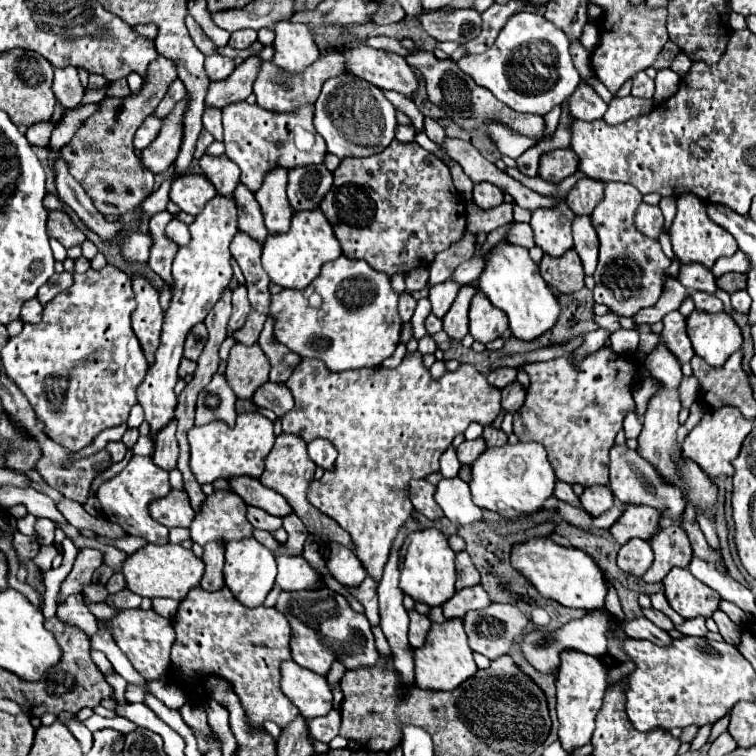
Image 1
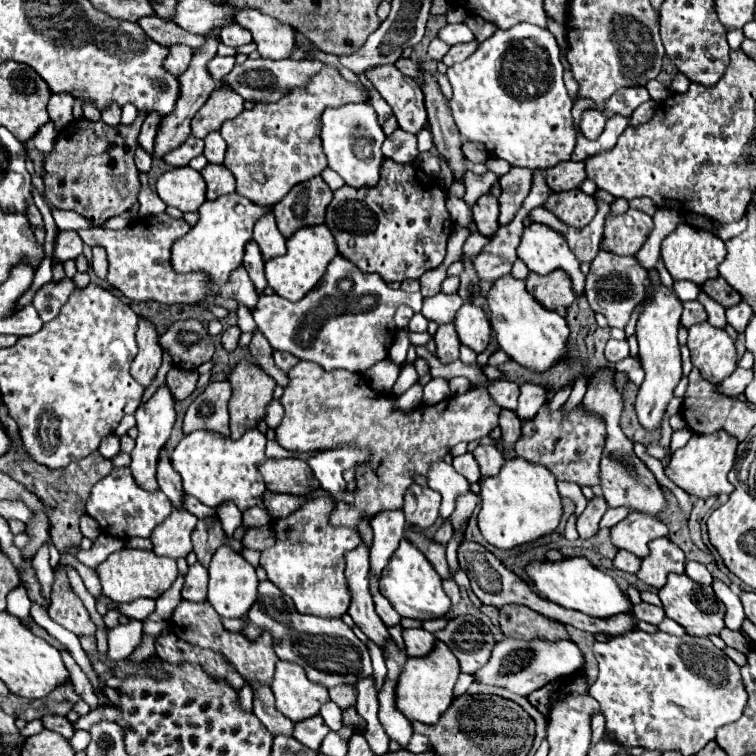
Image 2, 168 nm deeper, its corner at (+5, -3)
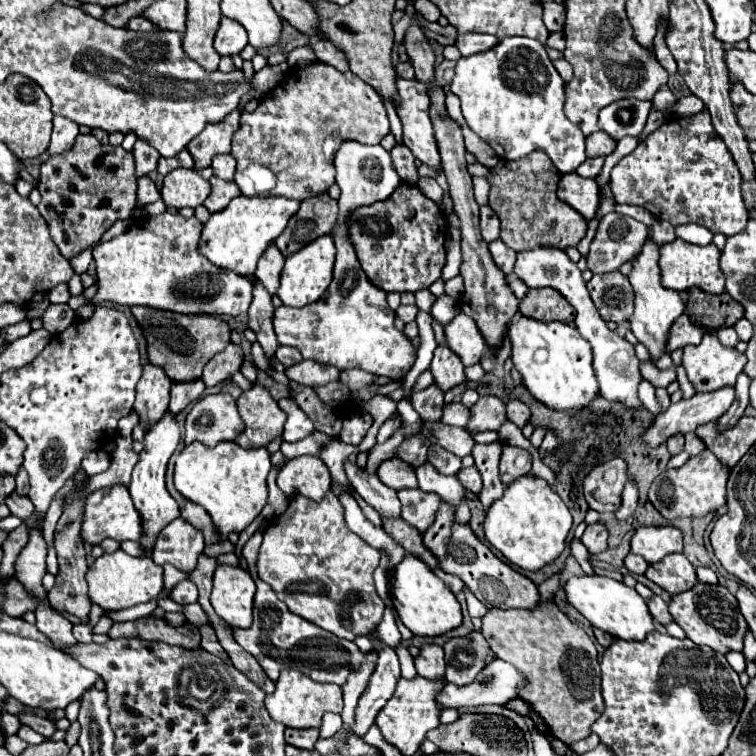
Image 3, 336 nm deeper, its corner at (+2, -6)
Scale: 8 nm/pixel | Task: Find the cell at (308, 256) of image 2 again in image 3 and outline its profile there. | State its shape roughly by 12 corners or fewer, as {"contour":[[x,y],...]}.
{"contour":[[333,237],[285,259],[277,295],[289,307],[319,301],[331,283]]}

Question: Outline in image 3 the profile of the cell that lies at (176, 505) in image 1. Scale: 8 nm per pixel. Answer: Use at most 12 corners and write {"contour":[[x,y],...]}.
{"contour":[[179,517],[159,533],[157,565],[195,569],[203,533]]}

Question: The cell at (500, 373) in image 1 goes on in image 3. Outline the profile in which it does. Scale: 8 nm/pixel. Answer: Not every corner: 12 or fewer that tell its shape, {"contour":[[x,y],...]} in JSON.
{"contour":[[507,399],[507,417],[523,429],[531,411],[525,403]]}

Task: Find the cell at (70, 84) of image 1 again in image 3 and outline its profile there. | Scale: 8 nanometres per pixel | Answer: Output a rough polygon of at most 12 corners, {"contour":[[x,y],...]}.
{"contour":[[55,117],[49,153],[61,155],[75,145],[79,127]]}

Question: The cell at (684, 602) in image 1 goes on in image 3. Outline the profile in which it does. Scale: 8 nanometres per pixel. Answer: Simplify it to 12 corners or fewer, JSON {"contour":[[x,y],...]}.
{"contour":[[697,583],[669,603],[693,643],[743,651],[735,595]]}

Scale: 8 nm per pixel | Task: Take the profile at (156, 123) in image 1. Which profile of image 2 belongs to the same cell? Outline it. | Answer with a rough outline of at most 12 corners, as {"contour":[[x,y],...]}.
{"contour":[[144,148],[136,150],[136,168],[148,172],[152,156]]}

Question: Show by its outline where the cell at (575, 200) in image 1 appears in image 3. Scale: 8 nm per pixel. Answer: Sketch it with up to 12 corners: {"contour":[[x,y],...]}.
{"contour":[[543,151],[487,177],[501,241],[577,247],[587,221],[555,195]]}

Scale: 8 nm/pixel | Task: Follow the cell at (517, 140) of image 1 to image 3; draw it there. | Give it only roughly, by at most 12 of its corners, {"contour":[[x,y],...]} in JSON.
{"contour":[[543,43],[461,57],[449,91],[469,129],[513,161],[585,157]]}

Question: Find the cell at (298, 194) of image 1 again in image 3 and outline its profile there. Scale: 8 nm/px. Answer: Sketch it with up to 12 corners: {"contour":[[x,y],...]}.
{"contour":[[327,193],[301,201],[287,229],[275,239],[289,257],[337,219]]}

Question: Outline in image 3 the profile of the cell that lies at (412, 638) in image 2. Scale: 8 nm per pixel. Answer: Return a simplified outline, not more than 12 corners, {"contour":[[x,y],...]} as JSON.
{"contour":[[425,645],[415,659],[417,675],[443,679],[439,645]]}

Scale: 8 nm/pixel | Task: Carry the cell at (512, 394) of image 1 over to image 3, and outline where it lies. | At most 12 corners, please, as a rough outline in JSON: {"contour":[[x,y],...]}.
{"contour":[[505,445],[499,477],[505,485],[531,471],[525,449]]}

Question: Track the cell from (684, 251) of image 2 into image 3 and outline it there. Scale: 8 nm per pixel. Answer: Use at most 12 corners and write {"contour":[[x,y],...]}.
{"contour":[[683,239],[661,245],[661,285],[725,291],[719,249]]}

